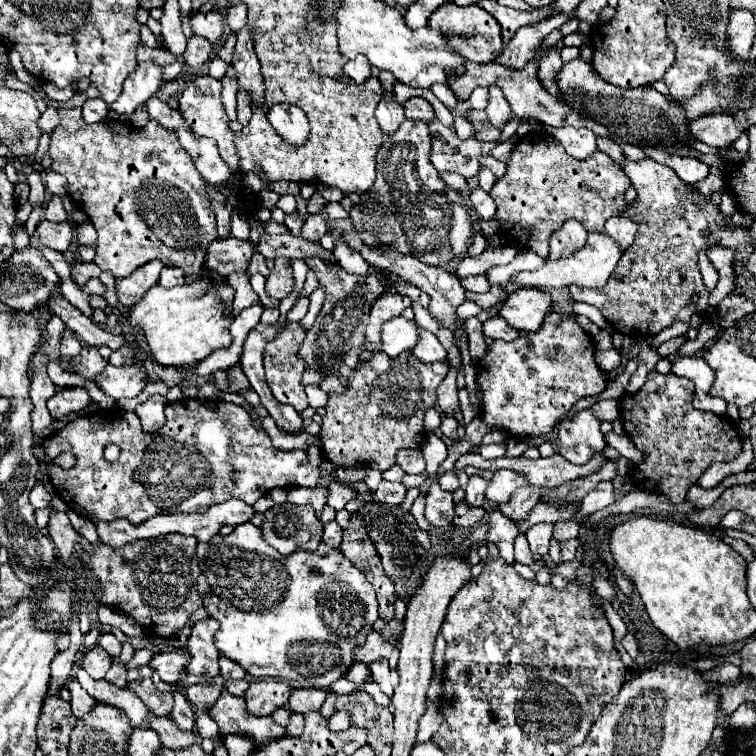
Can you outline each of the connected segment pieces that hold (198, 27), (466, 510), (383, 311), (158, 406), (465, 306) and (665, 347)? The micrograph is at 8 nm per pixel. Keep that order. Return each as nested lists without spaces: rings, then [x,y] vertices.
[[[217,10],[193,14],[189,24],[191,24],[193,34],[203,36],[203,38],[207,38],[207,40],[213,42],[213,44],[217,44],[217,42],[221,40],[223,30],[225,30],[225,18],[223,18]]]
[[[465,500],[457,502],[455,504],[455,518],[453,518],[453,524],[455,526],[461,526],[461,528],[467,528],[467,526],[475,526],[483,520],[485,516],[485,510],[483,508],[475,508],[475,506],[469,506]]]
[[[387,292],[385,296],[377,298],[377,302],[371,308],[371,316],[369,316],[369,324],[367,324],[367,340],[369,342],[379,342],[381,340],[381,326],[399,316],[407,306],[411,304],[411,300],[407,296],[395,294],[395,292]]]
[[[151,396],[147,402],[137,406],[135,414],[139,416],[141,426],[143,426],[145,432],[155,432],[165,424],[165,414],[163,414],[165,404],[167,404],[167,398]]]
[[[466,300],[457,307],[456,315],[458,318],[458,323],[461,323],[461,319],[469,318],[469,317],[476,317],[480,312],[482,311],[482,308],[477,305],[475,302]]]
[[[677,336],[677,338],[673,338],[673,340],[667,340],[667,342],[663,342],[663,344],[657,348],[657,354],[659,354],[661,358],[667,358],[667,356],[671,356],[683,342],[685,342],[685,336]]]

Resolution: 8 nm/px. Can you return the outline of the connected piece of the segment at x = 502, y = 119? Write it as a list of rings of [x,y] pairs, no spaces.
[[[491,84],[487,86],[489,88],[489,106],[487,106],[487,114],[489,114],[489,120],[495,128],[503,128],[505,122],[509,120],[511,116],[511,108],[509,108],[509,102],[503,94],[503,90],[497,86],[497,84]]]

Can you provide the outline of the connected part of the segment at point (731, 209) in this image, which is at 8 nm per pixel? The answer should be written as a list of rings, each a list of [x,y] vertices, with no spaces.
[[[727,192],[722,194],[719,208],[727,217],[731,217],[738,210],[733,196]]]

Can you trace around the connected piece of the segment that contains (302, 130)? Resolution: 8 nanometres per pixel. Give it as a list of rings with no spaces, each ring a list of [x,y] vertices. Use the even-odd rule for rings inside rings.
[[[275,104],[267,112],[269,124],[275,128],[275,132],[281,136],[281,140],[293,148],[301,146],[311,132],[309,120],[305,112],[291,104]]]

